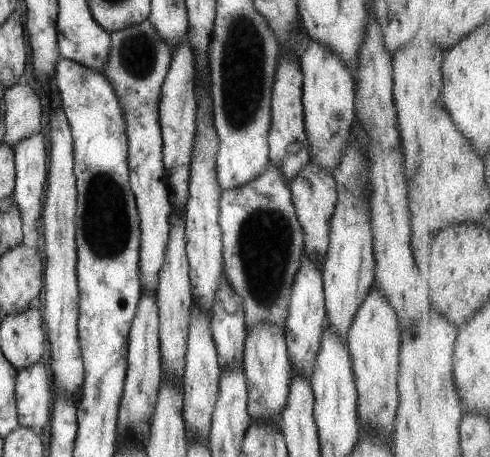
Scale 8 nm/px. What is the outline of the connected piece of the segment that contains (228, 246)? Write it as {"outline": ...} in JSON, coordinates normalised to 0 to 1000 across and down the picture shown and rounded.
{"outline":[[[549,352],[541,372],[512,398],[476,416],[453,414],[445,438],[443,481],[451,505],[453,593],[471,635],[490,652],[500,713],[545,705],[582,718],[594,643],[590,635],[610,586],[610,562],[618,558],[618,510],[594,442],[588,398],[569,381],[569,365]]]}

